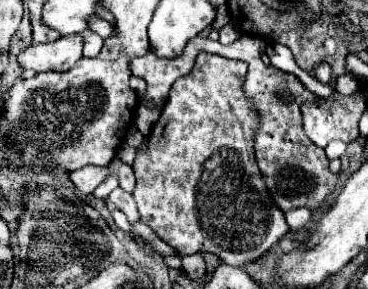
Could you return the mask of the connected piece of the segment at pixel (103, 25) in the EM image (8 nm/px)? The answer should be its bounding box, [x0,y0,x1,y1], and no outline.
[89,20,115,40]

